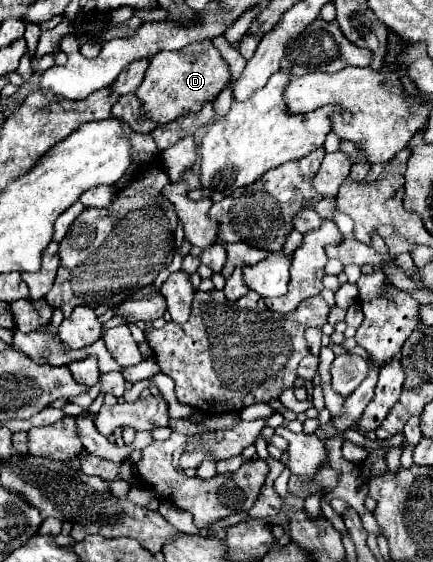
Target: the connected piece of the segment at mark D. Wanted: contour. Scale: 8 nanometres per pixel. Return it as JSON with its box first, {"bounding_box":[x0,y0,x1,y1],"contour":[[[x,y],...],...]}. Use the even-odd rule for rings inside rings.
{"bounding_box":[137,40,229,124],"contour":[[[205,40],[205,50],[193,52],[191,46],[181,50],[157,52],[147,68],[143,84],[137,88],[137,98],[143,102],[143,116],[159,124],[167,124],[185,112],[195,112],[203,102],[217,96],[229,82],[229,66],[221,58],[211,40]]]}

